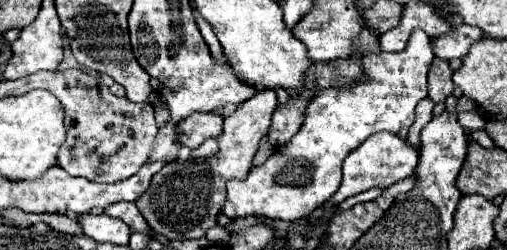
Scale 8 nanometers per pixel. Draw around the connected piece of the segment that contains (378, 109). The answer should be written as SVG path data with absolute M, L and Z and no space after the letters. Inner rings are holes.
M414 30L408 38L408 44L402 52L374 52L374 54L366 54L362 58L362 68L364 68L364 76L366 80L356 84L350 90L322 90L320 94L316 94L312 98L312 104L306 108L306 120L302 124L302 128L294 134L294 138L286 144L282 144L282 148L278 148L264 164L254 166L248 174L246 180L230 180L226 184L228 196L222 213L230 218L238 218L238 216L248 216L248 214L260 214L266 218L286 218L286 220L298 220L304 218L308 214L312 214L316 208L324 206L326 200L332 198L332 194L338 190L340 186L340 178L342 178L342 160L354 150L358 148L370 134L376 132L400 132L402 128L410 128L414 122L414 108L416 104L426 98L428 94L428 68L434 60L432 54L432 46L430 46L430 38L426 32L422 30Z

